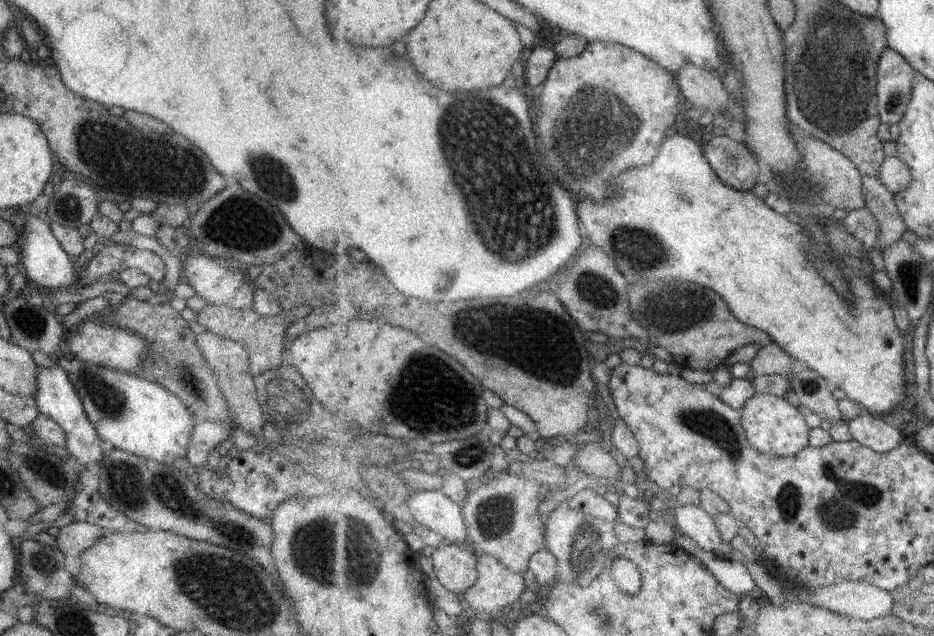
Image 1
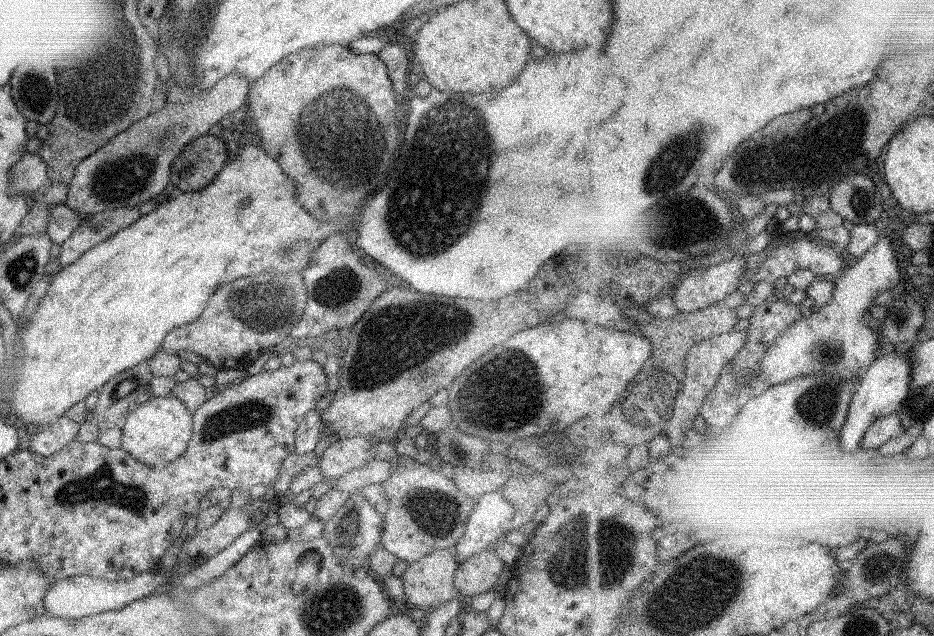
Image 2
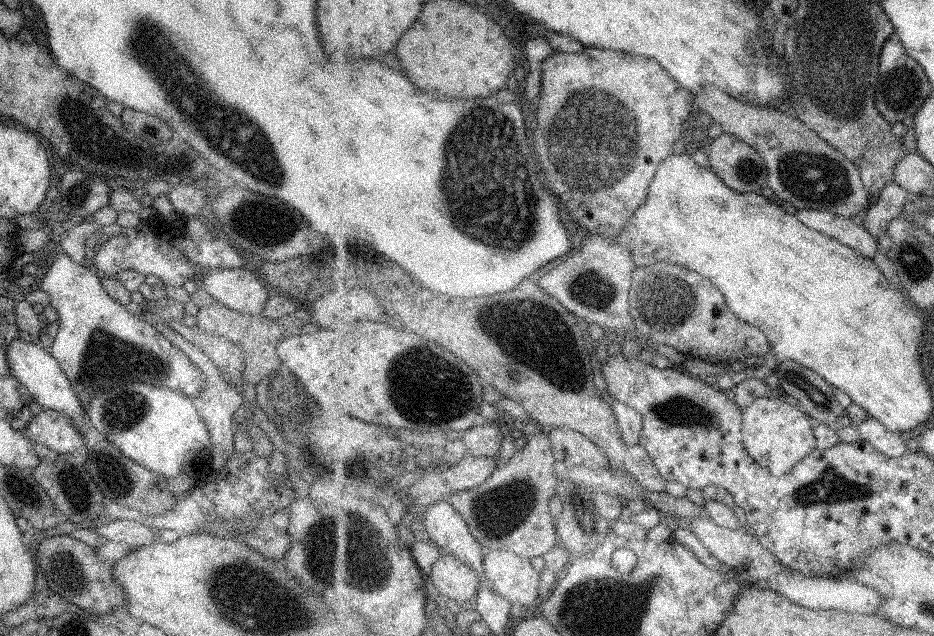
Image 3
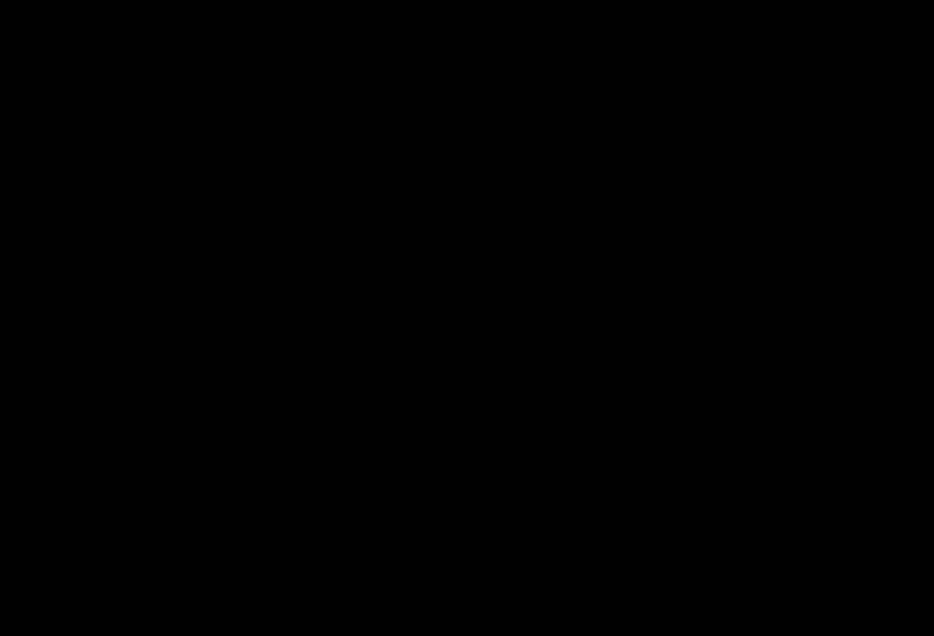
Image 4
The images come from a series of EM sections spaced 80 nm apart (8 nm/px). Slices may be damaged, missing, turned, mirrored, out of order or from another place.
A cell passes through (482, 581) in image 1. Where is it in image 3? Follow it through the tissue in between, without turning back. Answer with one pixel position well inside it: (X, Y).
(514, 578)

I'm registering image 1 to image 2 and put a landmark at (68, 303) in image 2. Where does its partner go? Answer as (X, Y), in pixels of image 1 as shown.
(865, 303)

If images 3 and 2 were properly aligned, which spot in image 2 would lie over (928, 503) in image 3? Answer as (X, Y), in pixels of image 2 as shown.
(5, 503)

